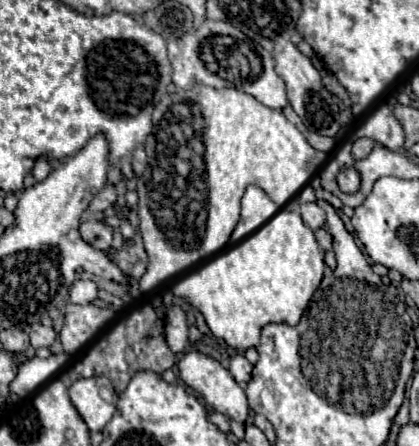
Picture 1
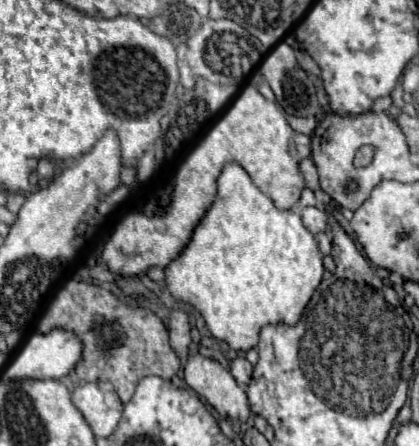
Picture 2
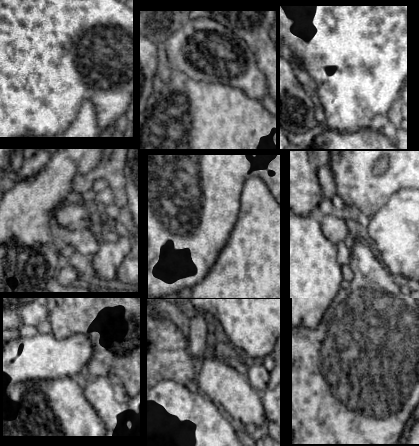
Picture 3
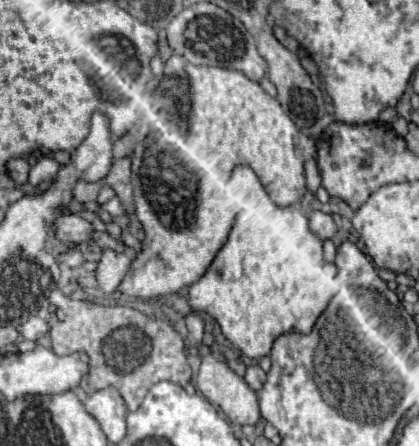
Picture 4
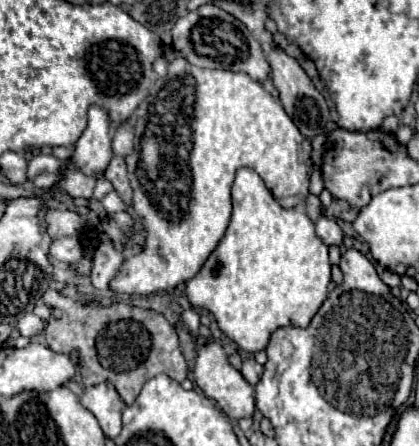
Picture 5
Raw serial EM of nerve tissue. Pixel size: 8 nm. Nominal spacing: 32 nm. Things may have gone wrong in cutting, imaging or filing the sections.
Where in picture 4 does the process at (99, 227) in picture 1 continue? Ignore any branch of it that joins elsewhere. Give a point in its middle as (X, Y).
(68, 228)

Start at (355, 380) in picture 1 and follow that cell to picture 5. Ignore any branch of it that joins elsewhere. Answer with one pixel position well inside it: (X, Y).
(330, 404)

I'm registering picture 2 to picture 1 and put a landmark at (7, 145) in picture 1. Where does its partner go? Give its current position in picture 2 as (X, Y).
(10, 146)

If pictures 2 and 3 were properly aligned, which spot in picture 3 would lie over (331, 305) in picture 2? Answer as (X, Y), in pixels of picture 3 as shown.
(351, 308)

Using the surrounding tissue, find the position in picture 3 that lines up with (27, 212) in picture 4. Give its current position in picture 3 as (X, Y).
(21, 202)

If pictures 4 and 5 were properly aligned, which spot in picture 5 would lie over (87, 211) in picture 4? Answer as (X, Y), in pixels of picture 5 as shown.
(83, 207)

